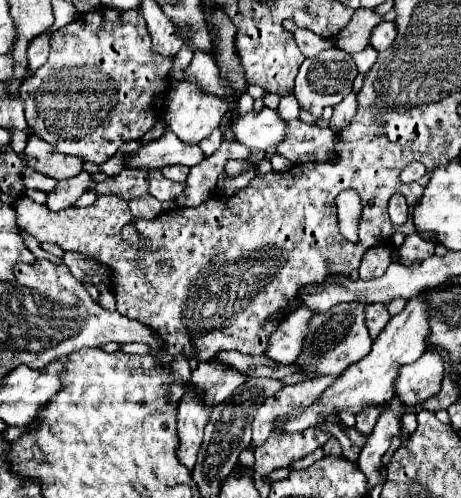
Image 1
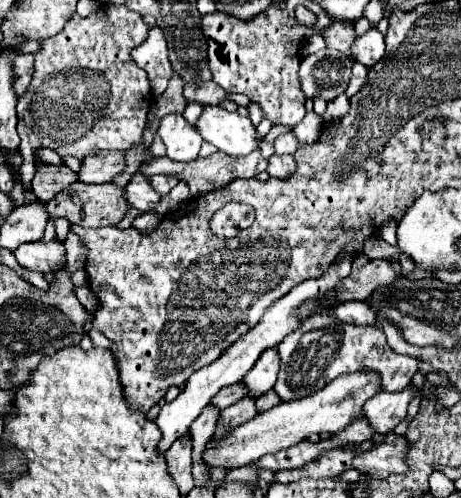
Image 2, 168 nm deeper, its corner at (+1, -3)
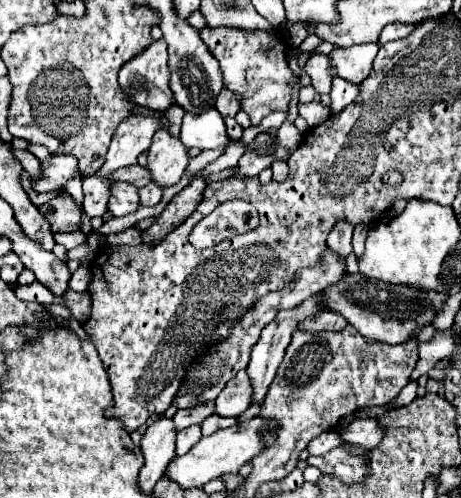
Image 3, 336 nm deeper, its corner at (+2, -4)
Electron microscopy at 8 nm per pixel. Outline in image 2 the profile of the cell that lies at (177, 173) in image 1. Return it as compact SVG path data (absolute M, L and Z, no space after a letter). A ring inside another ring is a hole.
M155 175L155 177L149 179L149 183L159 195L167 195L177 185L175 177L167 177L167 175Z

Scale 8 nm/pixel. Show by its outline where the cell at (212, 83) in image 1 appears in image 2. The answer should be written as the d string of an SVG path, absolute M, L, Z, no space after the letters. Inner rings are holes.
M209 81L207 85L199 85L199 89L187 87L183 89L183 95L187 101L197 101L201 105L219 105L219 101L225 99L225 91L213 81Z

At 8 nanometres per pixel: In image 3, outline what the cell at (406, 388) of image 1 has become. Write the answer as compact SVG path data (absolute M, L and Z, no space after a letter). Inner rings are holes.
M356 418L352 424L342 428L340 434L344 442L350 442L360 450L370 450L382 442L382 438L386 436L386 430L380 426L378 418Z

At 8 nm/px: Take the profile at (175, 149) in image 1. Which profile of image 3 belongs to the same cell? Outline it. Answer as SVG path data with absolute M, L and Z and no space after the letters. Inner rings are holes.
M70 154L52 156L50 160L42 160L42 164L44 164L44 180L32 186L36 192L62 190L66 182L74 178L74 174L80 174L78 160Z

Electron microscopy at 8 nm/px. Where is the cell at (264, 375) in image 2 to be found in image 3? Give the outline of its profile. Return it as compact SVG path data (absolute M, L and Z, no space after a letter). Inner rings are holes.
M238 370L238 374L224 386L220 396L216 398L216 414L220 416L238 416L248 410L252 402L252 382L246 370Z

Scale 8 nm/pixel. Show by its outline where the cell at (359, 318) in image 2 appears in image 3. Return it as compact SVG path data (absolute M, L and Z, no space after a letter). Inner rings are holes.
M324 310L324 312L316 314L314 318L306 318L306 322L302 322L300 330L320 332L320 330L342 330L344 326L348 326L346 318L342 318L340 314L336 314L332 310Z

